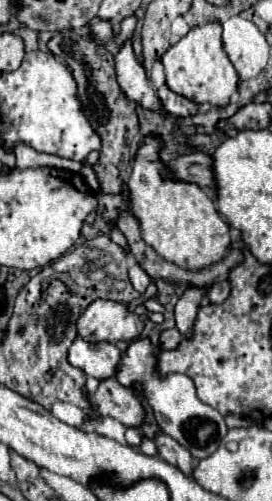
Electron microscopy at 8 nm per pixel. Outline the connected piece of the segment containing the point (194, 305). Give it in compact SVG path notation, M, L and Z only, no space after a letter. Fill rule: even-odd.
M189 287L185 289L185 293L179 297L177 305L175 305L175 321L177 321L177 329L179 333L187 339L191 337L191 329L197 317L197 309L201 299L207 295L207 287Z

